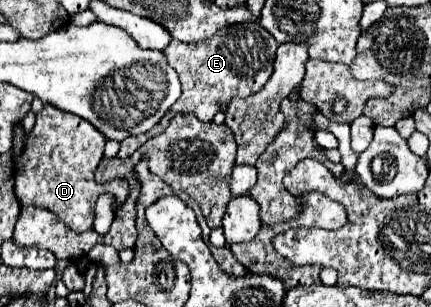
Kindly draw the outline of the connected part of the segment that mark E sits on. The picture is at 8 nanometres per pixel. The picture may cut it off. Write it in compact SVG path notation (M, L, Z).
M258 21L224 27L212 39L206 39L200 43L184 43L178 39L172 39L170 45L164 49L164 55L166 55L168 63L174 67L174 71L180 75L182 95L156 127L152 127L144 135L124 139L120 143L118 157L122 157L122 159L130 157L150 137L162 133L166 129L168 121L172 119L172 115L176 115L180 111L192 113L200 121L212 121L212 117L218 111L226 111L226 107L230 105L232 99L236 99L236 97L244 99L244 97L258 93L272 75L276 49L278 49L278 43L274 41L274 37L268 31L264 31L264 27Z

